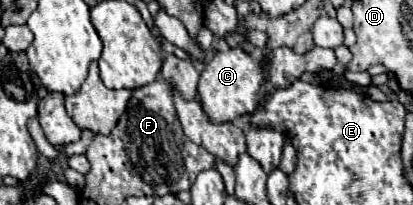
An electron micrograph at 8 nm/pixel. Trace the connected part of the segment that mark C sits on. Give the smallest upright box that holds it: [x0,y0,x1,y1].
[198,48,262,122]

